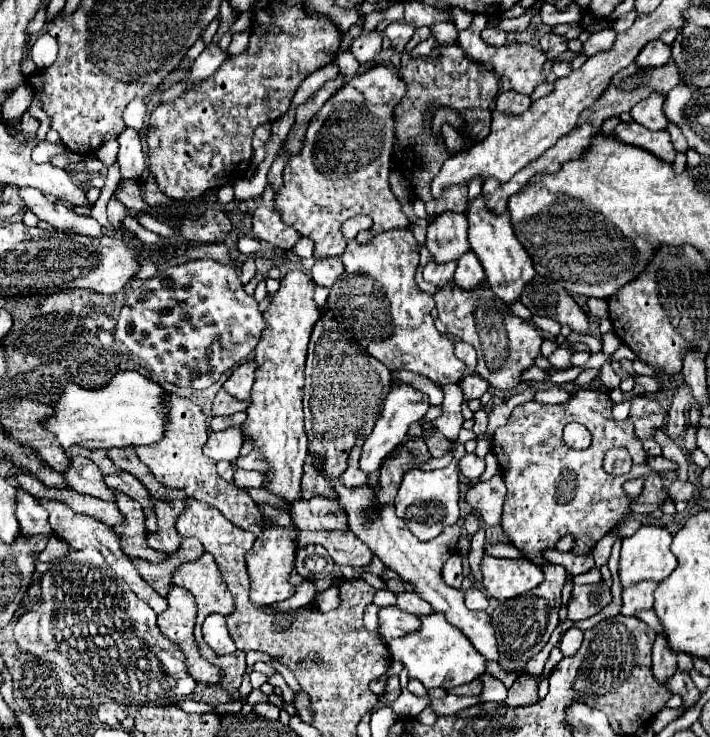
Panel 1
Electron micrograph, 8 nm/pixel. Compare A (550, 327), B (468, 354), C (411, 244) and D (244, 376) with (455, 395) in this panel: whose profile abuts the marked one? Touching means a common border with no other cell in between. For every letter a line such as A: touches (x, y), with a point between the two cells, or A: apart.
A: apart
B: apart
C: touches (450, 383)
D: apart

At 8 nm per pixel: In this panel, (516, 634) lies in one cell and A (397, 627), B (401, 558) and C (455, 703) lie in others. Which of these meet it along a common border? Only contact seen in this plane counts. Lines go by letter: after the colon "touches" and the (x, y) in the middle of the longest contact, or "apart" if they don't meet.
A: apart
B: touches (496, 638)
C: apart

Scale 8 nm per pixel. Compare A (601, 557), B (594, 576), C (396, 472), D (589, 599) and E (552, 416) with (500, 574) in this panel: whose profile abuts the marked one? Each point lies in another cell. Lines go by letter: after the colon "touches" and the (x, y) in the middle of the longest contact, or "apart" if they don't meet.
A: apart
B: apart
C: apart
D: apart
E: touches (531, 561)

